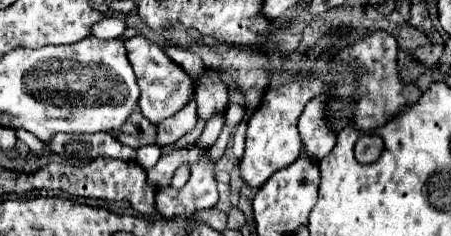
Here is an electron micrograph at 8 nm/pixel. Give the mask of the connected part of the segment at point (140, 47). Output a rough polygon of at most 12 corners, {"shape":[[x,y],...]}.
{"shape":[[128,39],[138,107],[158,125],[190,101],[194,81],[158,45]]}

